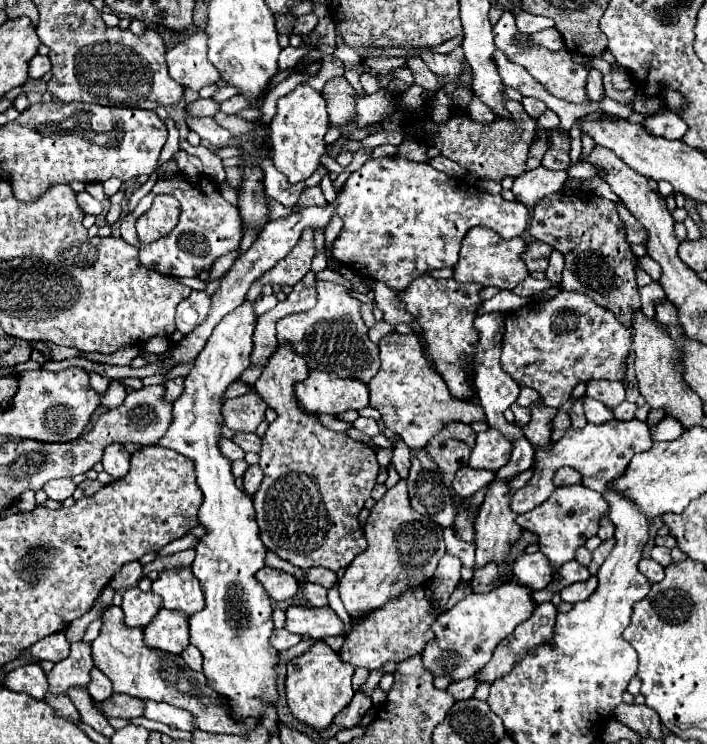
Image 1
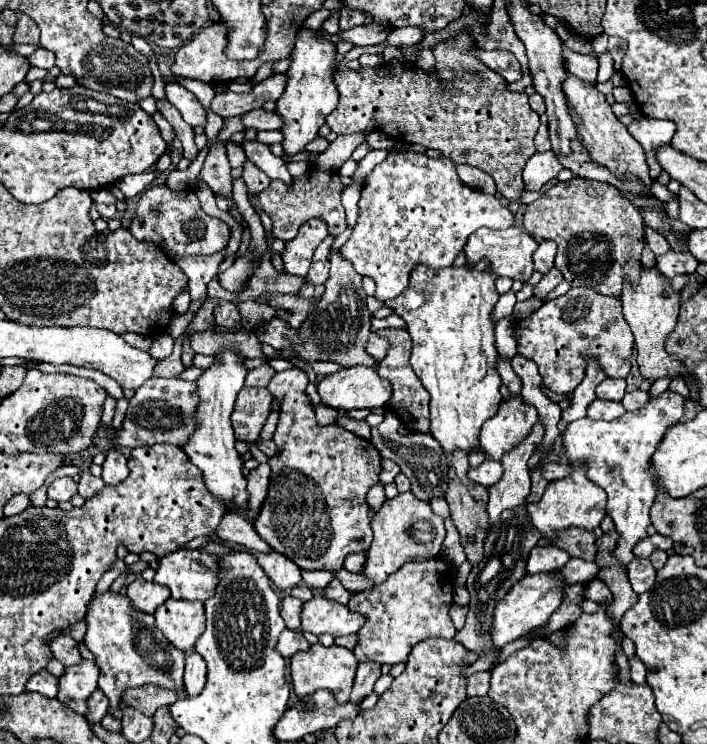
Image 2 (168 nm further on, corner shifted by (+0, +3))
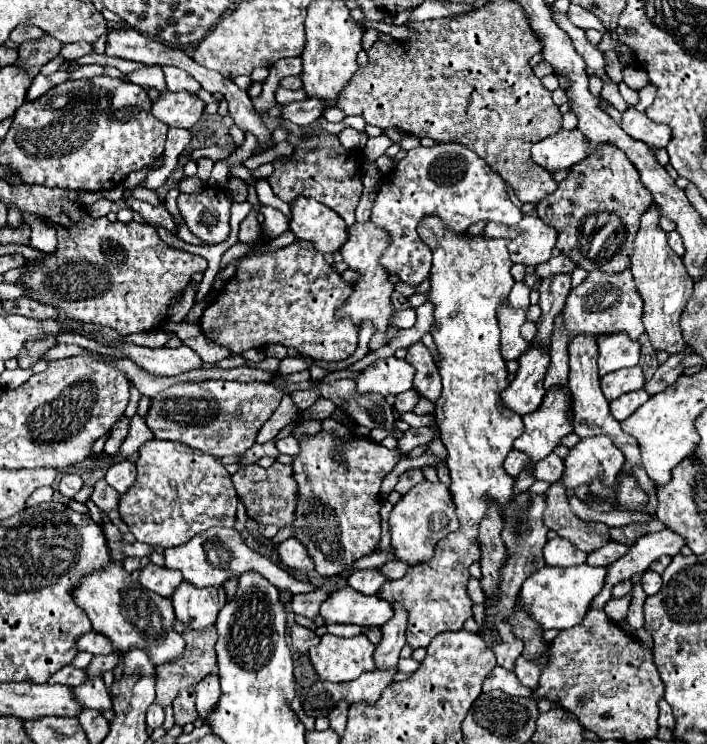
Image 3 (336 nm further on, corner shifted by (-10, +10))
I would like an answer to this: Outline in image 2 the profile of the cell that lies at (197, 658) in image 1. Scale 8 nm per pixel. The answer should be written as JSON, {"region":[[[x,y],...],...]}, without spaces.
{"region":[[[192,651],[186,653],[186,673],[184,673],[184,691],[188,697],[196,697],[202,693],[206,685],[206,663],[204,659]]]}

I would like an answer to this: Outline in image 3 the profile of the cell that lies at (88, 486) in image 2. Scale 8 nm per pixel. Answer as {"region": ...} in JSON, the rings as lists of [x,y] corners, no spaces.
{"region":[[[98,480],[96,486],[94,486],[94,492],[92,492],[94,504],[96,504],[104,514],[108,514],[108,518],[120,528],[120,532],[128,532],[128,526],[118,518],[118,508],[116,508],[118,496],[120,496],[120,494],[118,494],[110,484],[106,484],[104,480]]]}

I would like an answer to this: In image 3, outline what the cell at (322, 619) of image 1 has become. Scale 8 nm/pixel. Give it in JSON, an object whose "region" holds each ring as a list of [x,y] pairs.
{"region":[[[350,586],[330,594],[322,606],[320,616],[326,624],[358,624],[358,626],[382,626],[394,616],[388,602],[376,596],[364,596]]]}

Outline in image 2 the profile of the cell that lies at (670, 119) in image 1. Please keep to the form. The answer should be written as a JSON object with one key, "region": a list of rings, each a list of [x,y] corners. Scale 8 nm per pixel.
{"region":[[[638,117],[628,125],[628,131],[632,137],[644,147],[646,153],[646,163],[650,167],[650,177],[658,179],[662,167],[656,163],[656,151],[662,145],[668,145],[672,139],[672,133],[676,131],[676,125],[670,121],[660,121],[660,119],[648,119],[648,117]]]}

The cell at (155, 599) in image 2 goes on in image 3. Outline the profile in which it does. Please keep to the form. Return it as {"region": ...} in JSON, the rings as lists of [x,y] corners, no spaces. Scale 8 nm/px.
{"region":[[[146,564],[140,570],[140,584],[146,590],[152,590],[152,592],[164,596],[164,598],[170,598],[182,580],[184,578],[182,578],[182,574],[178,570],[160,568],[156,564]]]}

